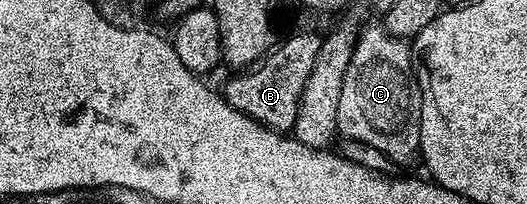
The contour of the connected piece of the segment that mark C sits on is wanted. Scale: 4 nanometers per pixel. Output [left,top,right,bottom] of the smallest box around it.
[337,25,421,167]

